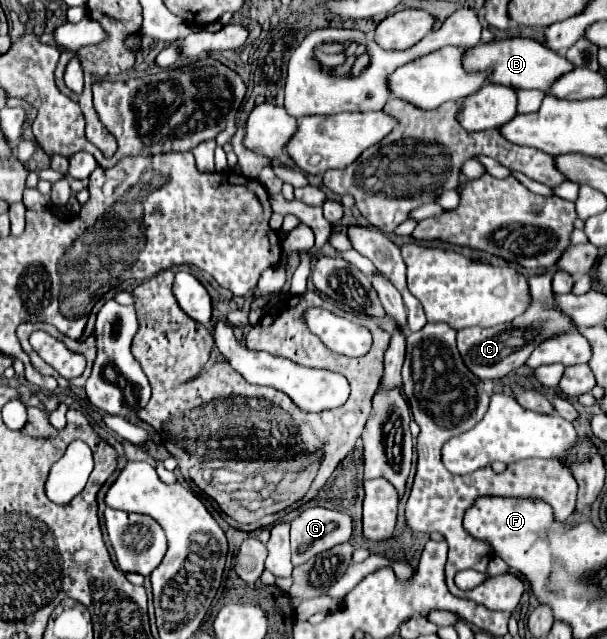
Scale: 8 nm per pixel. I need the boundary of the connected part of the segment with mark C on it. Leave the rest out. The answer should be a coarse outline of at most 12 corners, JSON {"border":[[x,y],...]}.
{"border":[[552,272],[530,278],[532,306],[494,328],[458,330],[458,352],[480,380],[500,380],[562,330]]}

